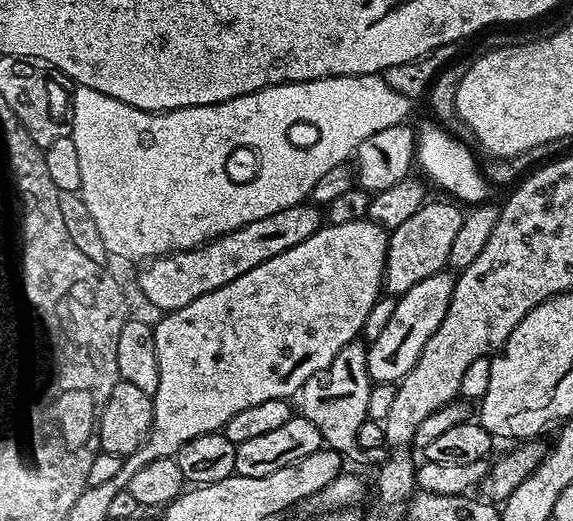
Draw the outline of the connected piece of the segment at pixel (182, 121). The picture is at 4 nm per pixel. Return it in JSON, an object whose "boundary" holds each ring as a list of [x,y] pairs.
{"boundary":[[[378,74],[311,78],[305,82],[287,82],[277,86],[267,86],[258,92],[243,94],[234,100],[206,104],[198,108],[163,110],[161,114],[139,110],[130,104],[122,104],[122,100],[114,100],[114,96],[94,92],[94,88],[76,86],[72,92],[72,132],[70,136],[74,140],[74,148],[78,148],[78,164],[82,171],[82,184],[78,193],[86,200],[86,208],[90,208],[90,216],[94,216],[94,224],[98,224],[98,232],[102,232],[102,240],[106,244],[109,255],[116,257],[117,254],[120,258],[157,259],[161,255],[194,249],[214,238],[232,233],[252,221],[262,220],[262,216],[274,216],[274,212],[282,212],[282,208],[301,205],[311,195],[314,184],[318,184],[318,180],[322,180],[322,176],[330,172],[330,168],[345,165],[355,155],[362,140],[366,140],[366,136],[374,136],[374,132],[382,132],[382,128],[401,125],[407,119],[404,117],[411,112],[412,106],[414,106],[413,99],[390,88],[390,84]]]}

